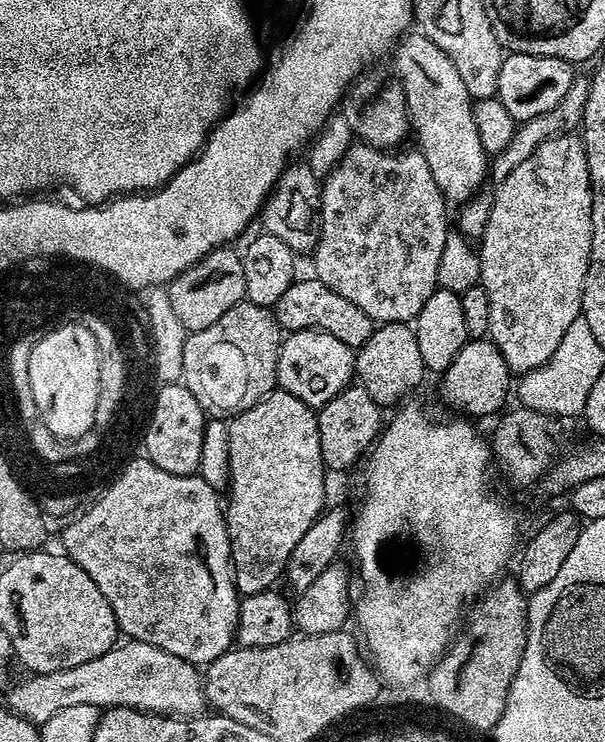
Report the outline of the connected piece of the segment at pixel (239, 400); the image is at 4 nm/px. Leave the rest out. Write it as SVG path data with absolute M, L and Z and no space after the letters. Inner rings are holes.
M245 298L230 306L214 326L187 333L182 352L182 383L194 398L198 398L209 417L231 421L277 387L276 367L281 339L282 329L273 309L252 304Z

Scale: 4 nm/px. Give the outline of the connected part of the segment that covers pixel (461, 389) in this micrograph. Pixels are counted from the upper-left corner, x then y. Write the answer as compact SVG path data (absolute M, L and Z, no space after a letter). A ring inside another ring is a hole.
M472 338L465 344L458 358L454 358L454 362L442 373L441 380L444 381L440 384L440 396L456 414L463 414L468 418L495 417L505 407L508 379L510 373L498 346L488 338Z

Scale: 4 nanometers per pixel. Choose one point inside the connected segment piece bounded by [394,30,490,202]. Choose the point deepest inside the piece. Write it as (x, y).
(440, 109)

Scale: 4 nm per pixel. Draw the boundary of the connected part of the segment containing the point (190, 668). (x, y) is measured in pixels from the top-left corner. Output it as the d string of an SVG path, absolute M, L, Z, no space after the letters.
M129 639L124 643L128 644L117 643L106 654L90 662L82 662L82 666L70 666L57 672L32 674L27 677L29 680L24 680L21 684L13 683L7 689L9 690L8 701L6 701L8 711L37 726L43 726L47 720L54 718L54 714L58 714L58 710L66 710L66 706L86 706L87 704L101 710L138 708L142 712L159 714L165 718L191 718L205 711L204 677L197 665L141 640Z

